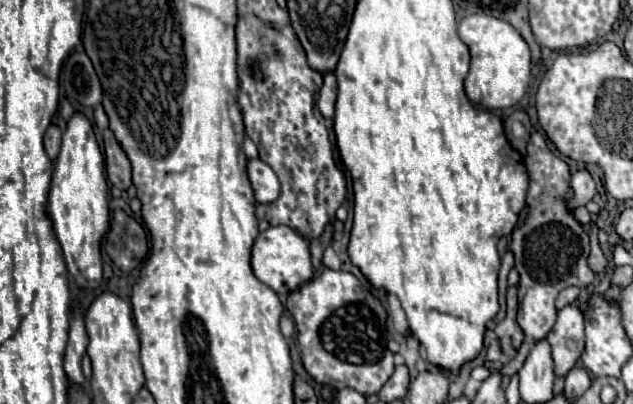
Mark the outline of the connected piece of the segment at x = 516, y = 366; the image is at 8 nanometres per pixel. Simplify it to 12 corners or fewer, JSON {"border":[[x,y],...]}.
{"border":[[524,341],[518,355],[506,363],[500,373],[512,377],[524,365],[530,341]]}

